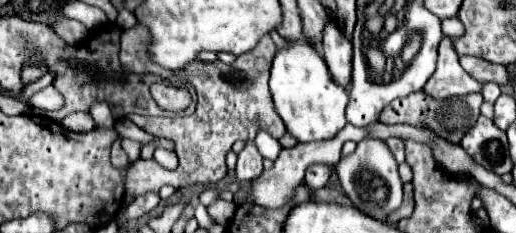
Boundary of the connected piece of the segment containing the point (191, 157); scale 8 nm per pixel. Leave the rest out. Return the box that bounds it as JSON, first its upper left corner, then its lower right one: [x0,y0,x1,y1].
[121,24,285,196]

